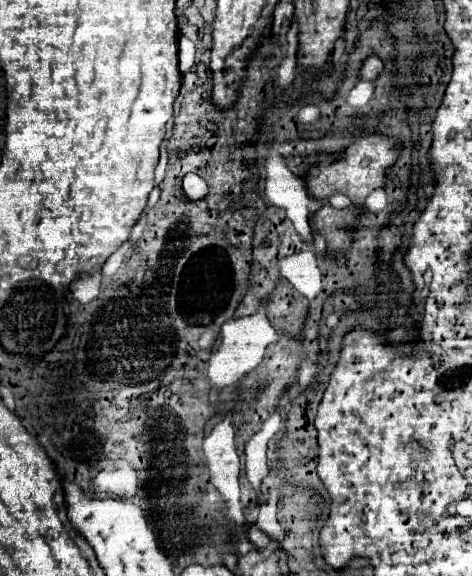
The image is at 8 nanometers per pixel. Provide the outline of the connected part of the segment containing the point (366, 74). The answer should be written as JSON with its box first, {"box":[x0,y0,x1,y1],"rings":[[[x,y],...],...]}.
{"box":[359,54,383,82],"rings":[[[371,54],[363,60],[363,64],[359,68],[359,80],[375,82],[381,72],[383,72],[383,60],[377,54]]]}

